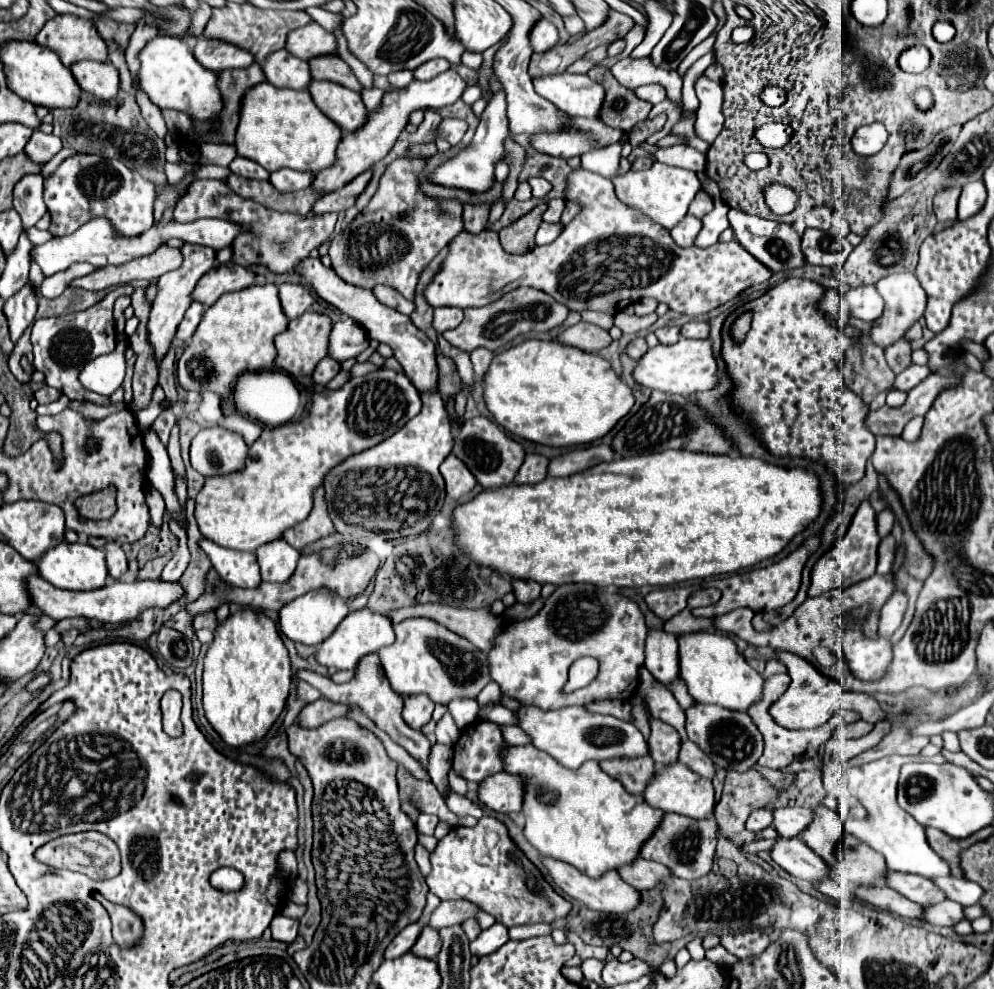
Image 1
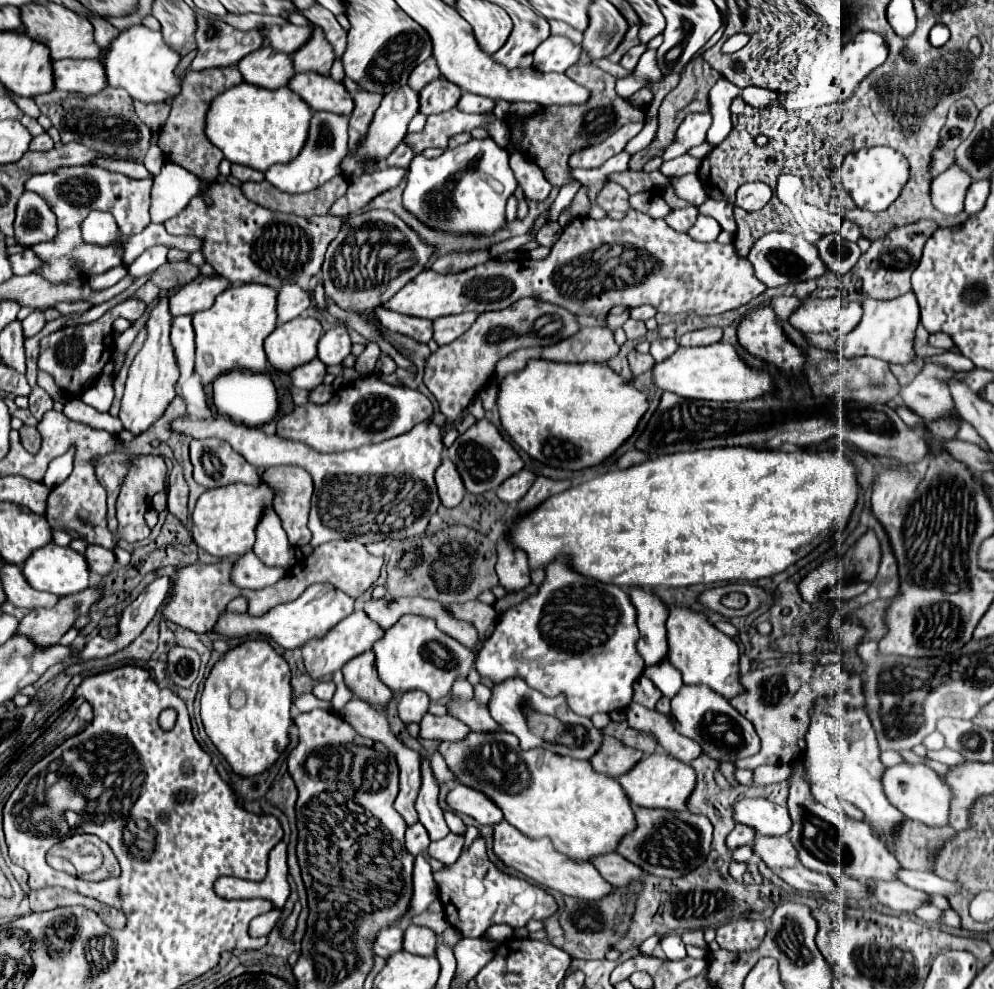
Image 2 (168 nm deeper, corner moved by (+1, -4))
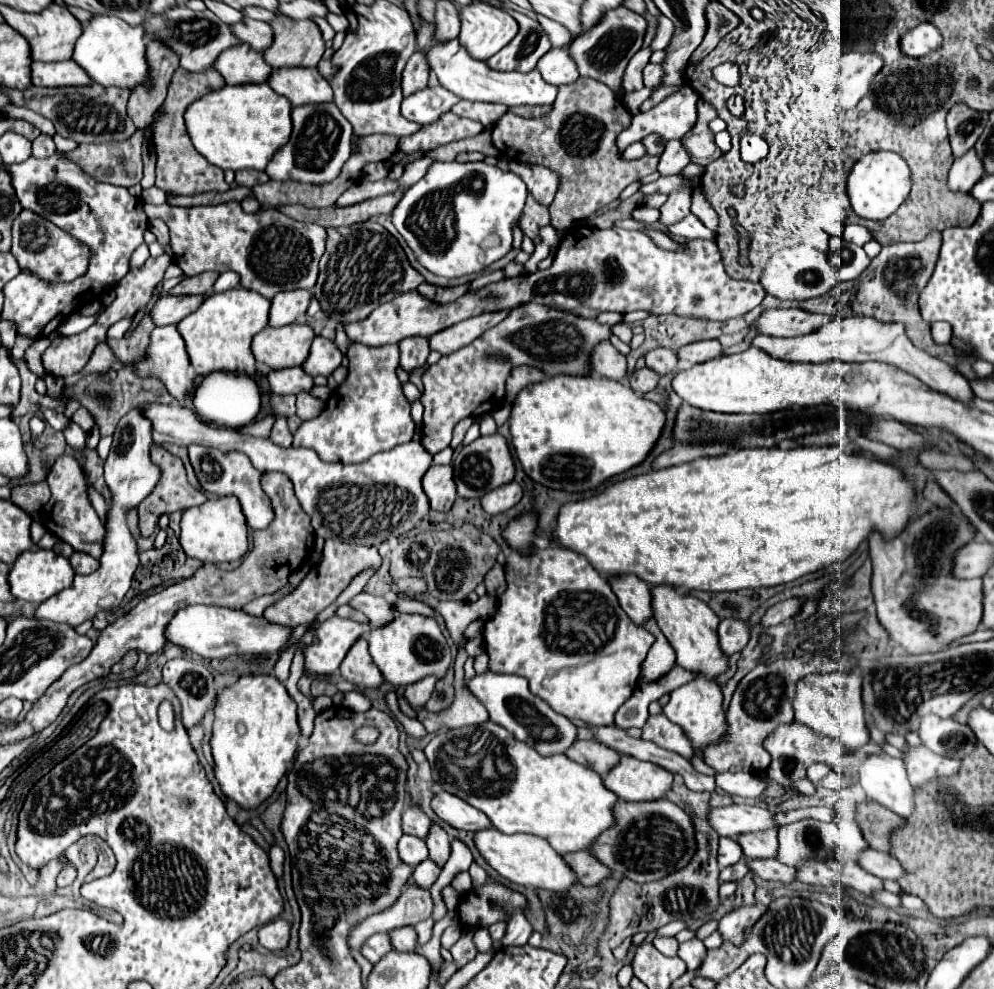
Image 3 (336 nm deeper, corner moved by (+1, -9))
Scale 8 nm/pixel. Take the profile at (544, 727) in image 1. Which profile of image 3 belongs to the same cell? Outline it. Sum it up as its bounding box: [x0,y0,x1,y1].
[469,671,577,755]

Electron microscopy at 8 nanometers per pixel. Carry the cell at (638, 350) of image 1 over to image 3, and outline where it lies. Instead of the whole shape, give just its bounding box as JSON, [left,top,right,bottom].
[631,367,659,395]

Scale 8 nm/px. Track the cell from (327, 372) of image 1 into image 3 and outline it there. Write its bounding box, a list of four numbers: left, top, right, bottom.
[267,367,313,395]

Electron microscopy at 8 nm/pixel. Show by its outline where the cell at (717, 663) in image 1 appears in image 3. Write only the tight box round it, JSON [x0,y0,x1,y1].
[651,585,729,681]

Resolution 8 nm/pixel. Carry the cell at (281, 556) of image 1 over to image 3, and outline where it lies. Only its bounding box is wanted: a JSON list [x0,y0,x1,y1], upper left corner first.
[189,445,275,531]

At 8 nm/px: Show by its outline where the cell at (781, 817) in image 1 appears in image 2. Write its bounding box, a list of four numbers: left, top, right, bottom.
[733,798,791,836]

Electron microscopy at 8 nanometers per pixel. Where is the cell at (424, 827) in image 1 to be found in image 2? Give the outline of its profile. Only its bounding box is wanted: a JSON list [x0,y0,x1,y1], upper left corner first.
[405,822,431,856]

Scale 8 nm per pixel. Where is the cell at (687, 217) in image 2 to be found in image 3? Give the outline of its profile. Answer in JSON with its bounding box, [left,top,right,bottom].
[659,191,691,227]

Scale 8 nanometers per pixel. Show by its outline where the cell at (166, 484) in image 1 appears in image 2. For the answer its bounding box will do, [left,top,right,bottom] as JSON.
[233,552,287,590]

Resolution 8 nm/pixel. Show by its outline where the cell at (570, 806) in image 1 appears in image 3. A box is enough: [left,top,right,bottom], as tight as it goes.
[425,721,619,855]

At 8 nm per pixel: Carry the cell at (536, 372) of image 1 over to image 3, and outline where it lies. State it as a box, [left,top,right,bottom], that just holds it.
[509,375,665,491]

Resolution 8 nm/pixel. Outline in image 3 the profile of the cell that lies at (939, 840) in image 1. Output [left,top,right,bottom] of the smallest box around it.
[857,803,907,853]

